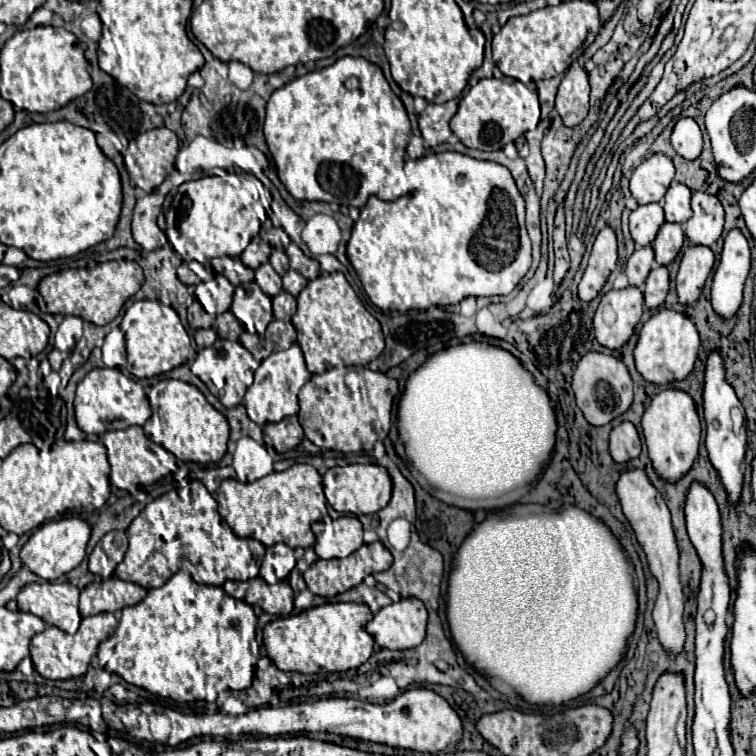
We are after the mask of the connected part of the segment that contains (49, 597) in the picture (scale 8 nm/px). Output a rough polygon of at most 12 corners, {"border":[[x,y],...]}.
{"border":[[33,582],[17,595],[21,612],[75,634],[79,588]]}

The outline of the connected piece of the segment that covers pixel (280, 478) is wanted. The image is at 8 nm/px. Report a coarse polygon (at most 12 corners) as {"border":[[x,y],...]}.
{"border":[[309,464],[223,480],[219,514],[265,546],[315,544],[328,507]]}

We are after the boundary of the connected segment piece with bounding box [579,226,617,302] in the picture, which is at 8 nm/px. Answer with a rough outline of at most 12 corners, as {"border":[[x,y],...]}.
{"border":[[609,226],[595,238],[579,298],[597,298],[617,264],[617,238]]}

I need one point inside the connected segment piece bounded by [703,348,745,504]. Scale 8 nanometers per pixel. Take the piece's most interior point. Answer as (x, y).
(726, 448)

